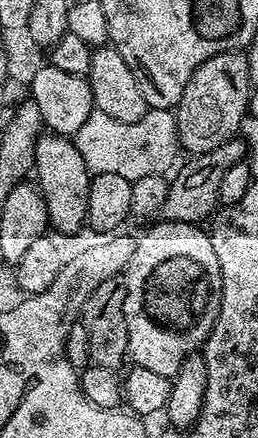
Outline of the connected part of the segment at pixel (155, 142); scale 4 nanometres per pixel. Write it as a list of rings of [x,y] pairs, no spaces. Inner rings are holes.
[[[149,109],[136,123],[113,121],[113,117],[96,110],[73,136],[73,142],[81,157],[85,157],[88,171],[96,175],[118,173],[130,180],[166,176],[176,166],[175,154],[181,151],[175,116],[167,109]]]

